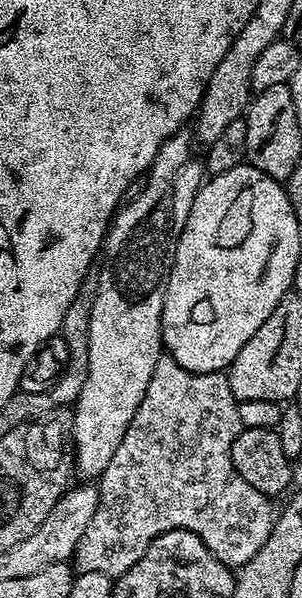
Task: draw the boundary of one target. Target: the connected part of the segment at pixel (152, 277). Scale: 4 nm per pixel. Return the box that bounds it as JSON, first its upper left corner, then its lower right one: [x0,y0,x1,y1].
[71,133,203,477]

